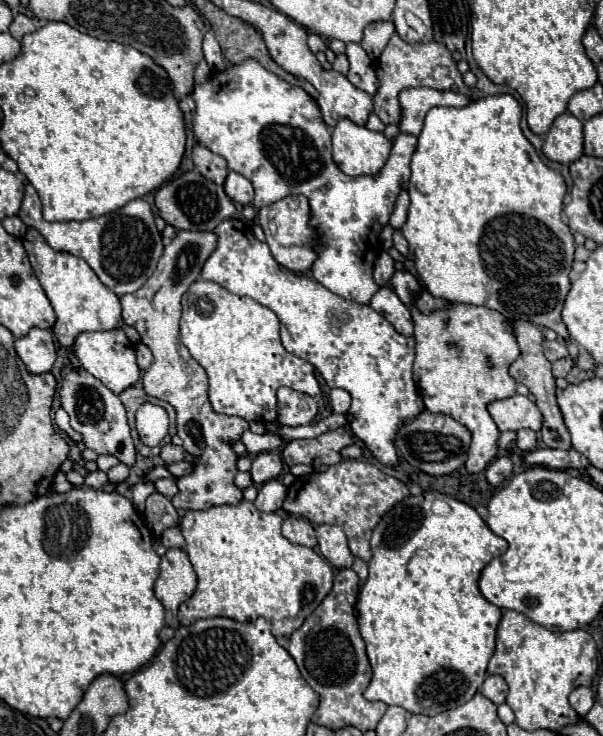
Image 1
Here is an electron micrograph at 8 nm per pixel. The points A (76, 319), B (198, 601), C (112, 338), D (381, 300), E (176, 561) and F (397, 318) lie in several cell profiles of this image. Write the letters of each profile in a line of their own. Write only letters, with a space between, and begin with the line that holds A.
A
B
C
D F
E

